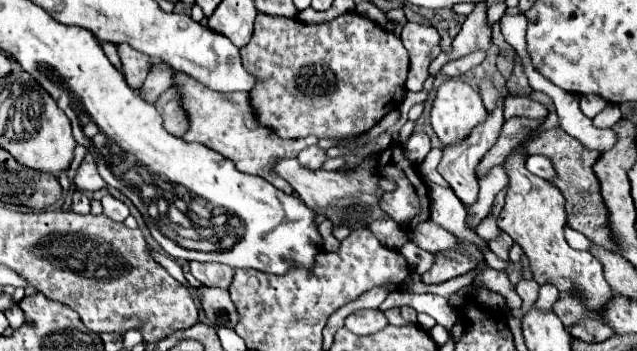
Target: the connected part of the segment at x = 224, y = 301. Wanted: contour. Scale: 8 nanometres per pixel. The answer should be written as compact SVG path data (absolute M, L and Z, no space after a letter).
M200 289L200 293L200 307L204 309L210 325L234 327L238 323L240 315L236 313L236 305L232 305L232 299L228 297L226 289Z

